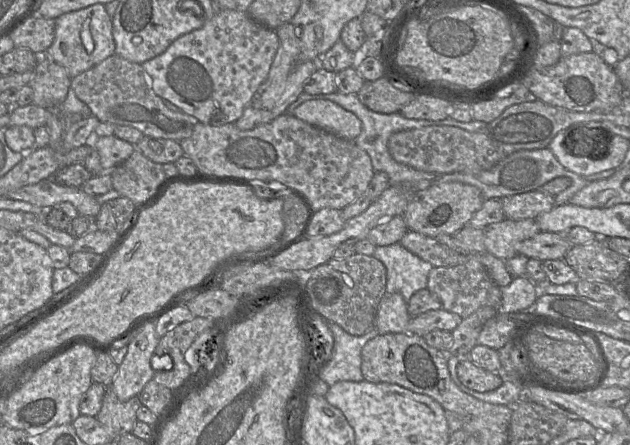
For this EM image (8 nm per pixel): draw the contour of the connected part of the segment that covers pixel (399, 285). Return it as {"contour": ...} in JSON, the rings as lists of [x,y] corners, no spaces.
{"contour":[[[400,243],[388,246],[376,246],[373,257],[379,260],[386,268],[386,293],[400,293],[408,303],[411,296],[427,288],[428,274],[433,266],[404,248]]]}

